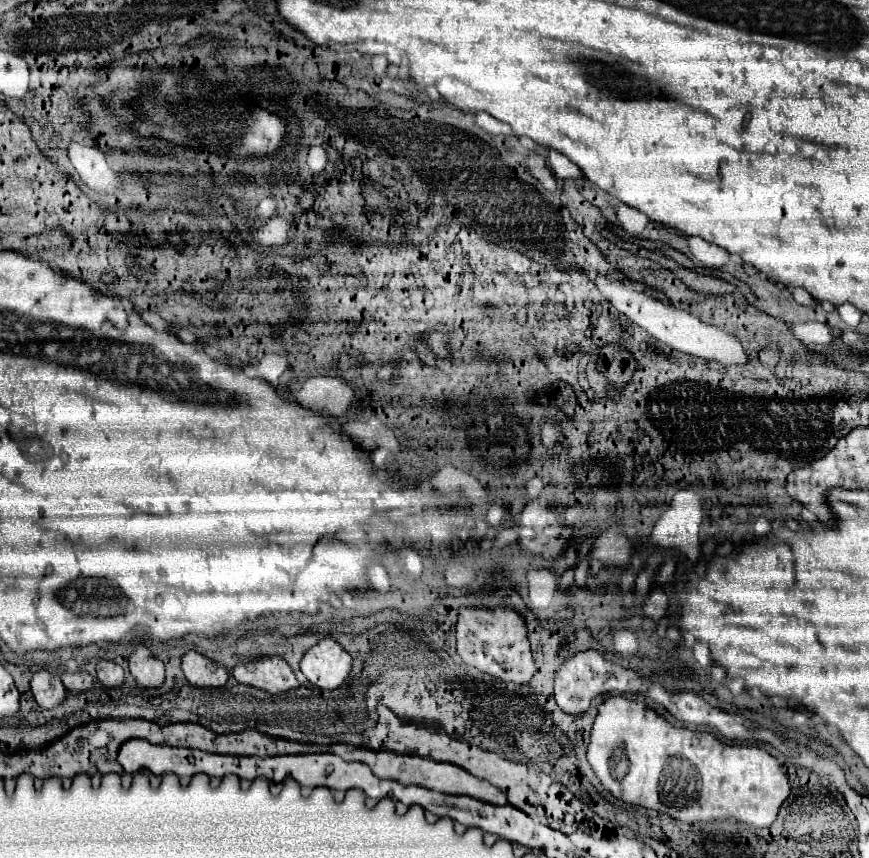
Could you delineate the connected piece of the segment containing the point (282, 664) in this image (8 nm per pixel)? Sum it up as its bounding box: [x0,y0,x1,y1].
[233,656,299,694]

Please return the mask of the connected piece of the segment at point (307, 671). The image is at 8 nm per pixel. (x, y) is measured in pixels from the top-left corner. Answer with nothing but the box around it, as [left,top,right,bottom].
[301,638,351,690]

